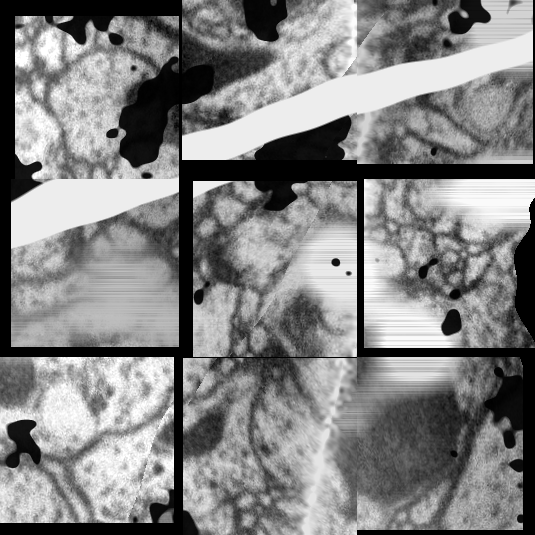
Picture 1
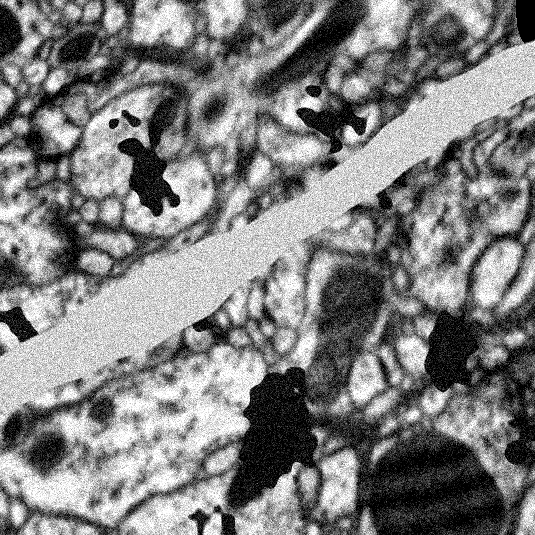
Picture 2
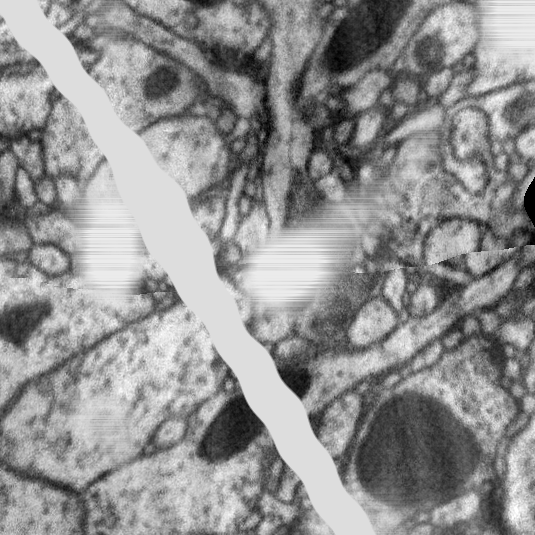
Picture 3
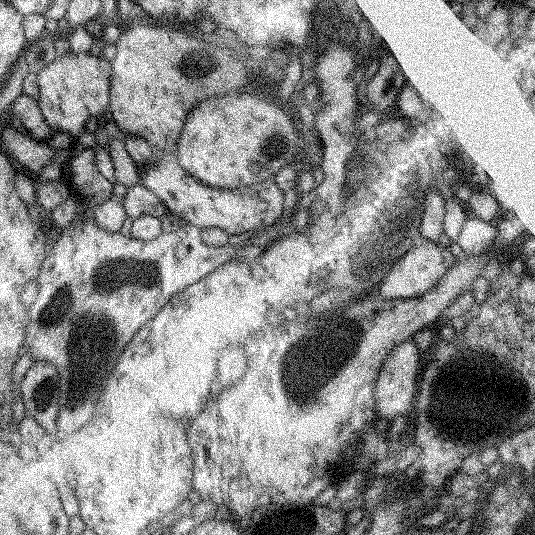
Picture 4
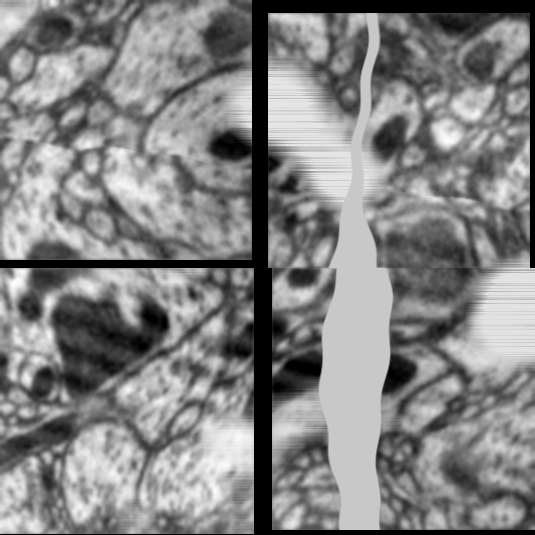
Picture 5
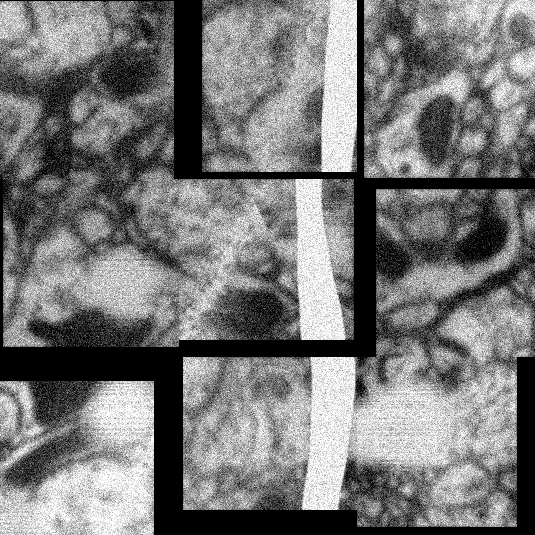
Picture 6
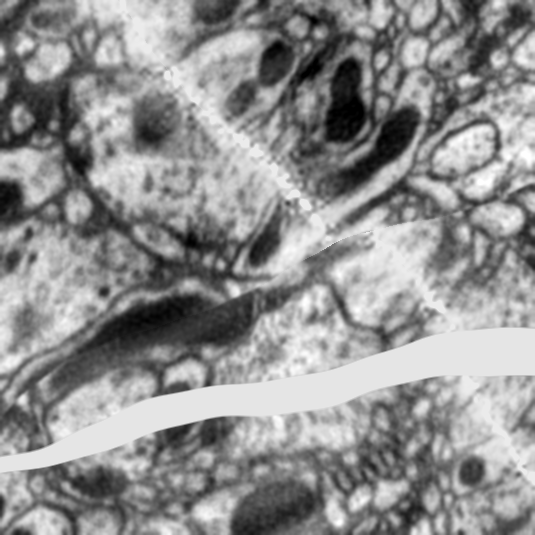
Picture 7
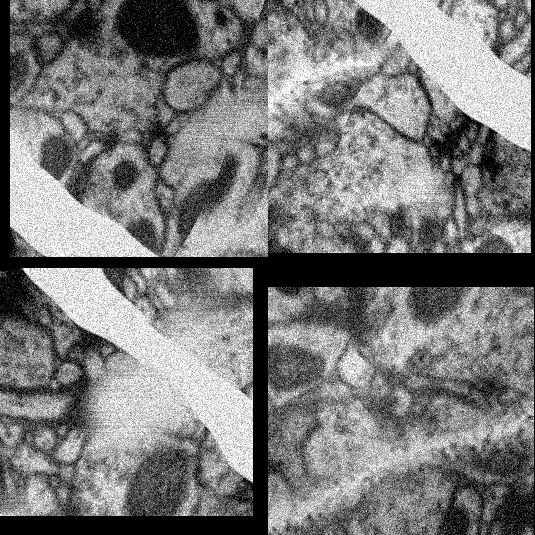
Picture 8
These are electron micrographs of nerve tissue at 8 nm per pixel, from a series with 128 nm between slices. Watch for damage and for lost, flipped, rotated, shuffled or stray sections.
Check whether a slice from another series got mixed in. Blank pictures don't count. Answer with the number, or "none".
none

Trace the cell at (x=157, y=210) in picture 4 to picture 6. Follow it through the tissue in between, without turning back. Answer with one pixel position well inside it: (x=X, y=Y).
(x=94, y=225)

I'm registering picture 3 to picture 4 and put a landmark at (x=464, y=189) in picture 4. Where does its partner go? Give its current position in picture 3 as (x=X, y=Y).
(x=388, y=246)

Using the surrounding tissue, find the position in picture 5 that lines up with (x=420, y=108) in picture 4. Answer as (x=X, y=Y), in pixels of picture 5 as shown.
(x=447, y=140)

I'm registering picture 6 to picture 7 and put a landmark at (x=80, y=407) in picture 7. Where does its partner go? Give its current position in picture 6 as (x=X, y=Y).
(x=60, y=480)

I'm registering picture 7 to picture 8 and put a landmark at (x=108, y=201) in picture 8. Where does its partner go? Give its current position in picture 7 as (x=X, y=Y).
(x=324, y=98)

